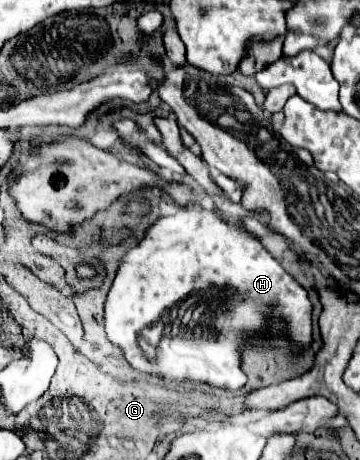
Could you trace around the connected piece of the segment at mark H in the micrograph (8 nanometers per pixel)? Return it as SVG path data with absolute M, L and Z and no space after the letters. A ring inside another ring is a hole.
M160 204L162 218L158 218L118 266L114 284L106 298L106 332L110 342L120 346L126 360L142 372L156 372L170 380L200 380L218 388L238 390L246 384L246 374L240 370L240 350L244 338L266 334L268 316L280 316L286 328L286 338L292 340L294 350L312 342L312 304L308 292L280 266L276 258L244 228L226 224L214 210L200 206L180 208L176 204ZM160 332L158 344L152 352L152 334Z

